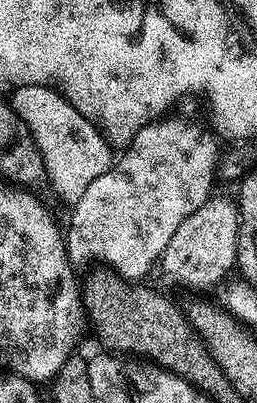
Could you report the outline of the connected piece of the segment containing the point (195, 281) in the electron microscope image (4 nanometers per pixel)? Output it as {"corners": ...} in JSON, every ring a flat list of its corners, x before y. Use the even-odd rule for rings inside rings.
{"corners":[[210,197,175,229,175,237,167,241,167,249,160,257,159,271,181,287,205,291,215,286,229,270,232,272,236,262,237,208,232,202,220,203,217,197]]}

